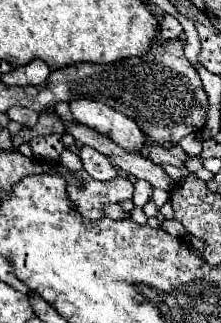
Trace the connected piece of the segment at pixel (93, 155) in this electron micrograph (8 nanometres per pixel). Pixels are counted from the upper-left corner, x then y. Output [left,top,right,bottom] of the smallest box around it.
[80,147,118,181]

